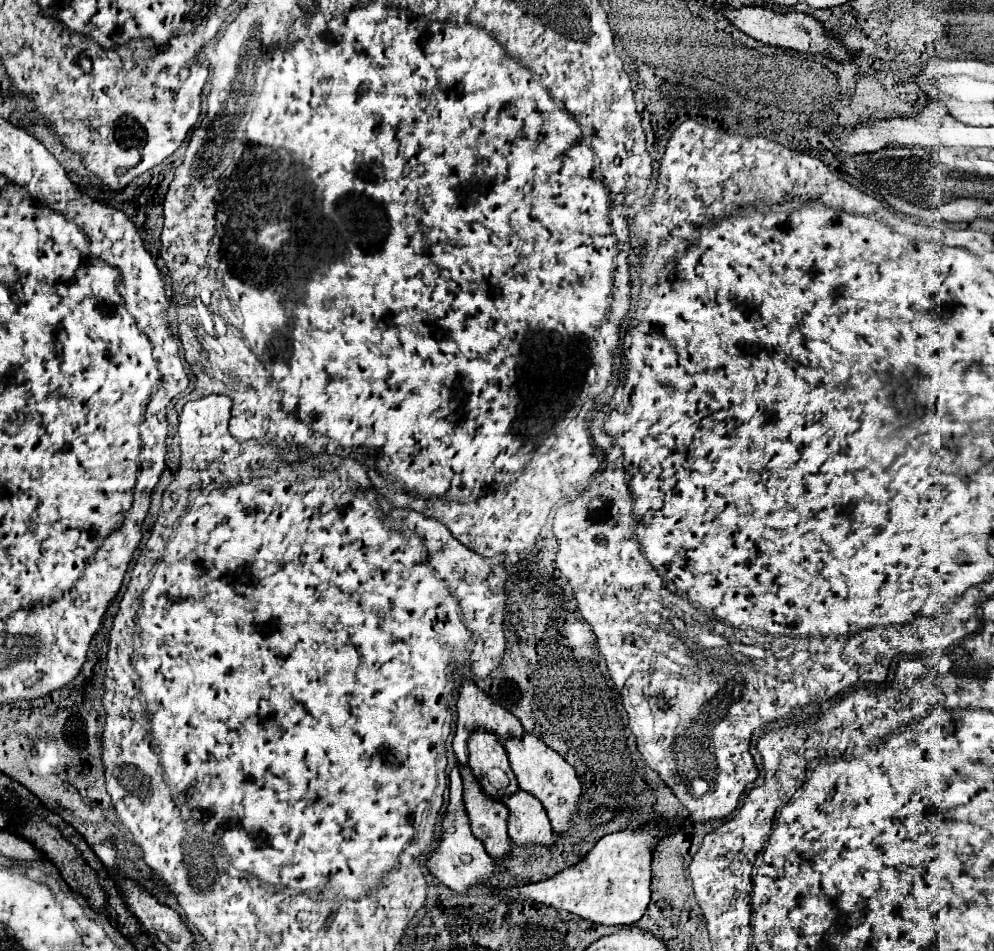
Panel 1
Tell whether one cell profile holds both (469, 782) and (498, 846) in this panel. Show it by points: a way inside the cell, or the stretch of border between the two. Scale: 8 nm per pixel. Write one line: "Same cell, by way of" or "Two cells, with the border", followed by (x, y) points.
Same cell, by way of (483, 814)

